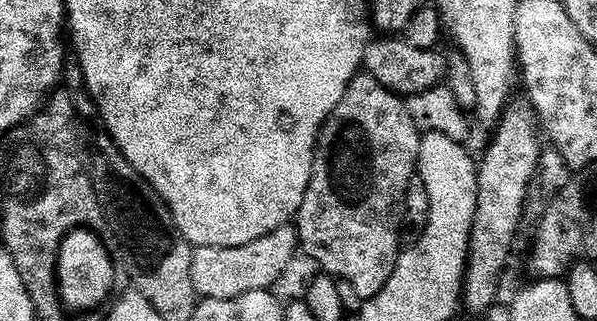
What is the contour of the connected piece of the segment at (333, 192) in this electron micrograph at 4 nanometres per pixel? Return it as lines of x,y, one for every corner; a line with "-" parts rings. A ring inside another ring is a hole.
359,74
349,83
349,89
346,90
345,97
339,102
337,109
330,114
329,120
321,130
321,139
317,141
317,151
313,158
313,177
309,183
307,194
301,203
301,208
297,211
295,217
297,238
303,252
306,252
321,267
320,271
336,278
342,285
349,284
350,290
358,296
358,301
374,300
384,290
387,282
393,276
397,259
402,254
401,232
403,233
405,218
405,199
411,182
418,175
417,163
419,162
422,135
421,129
417,127
417,123
411,118
408,103
396,92
387,90
374,76
368,74

